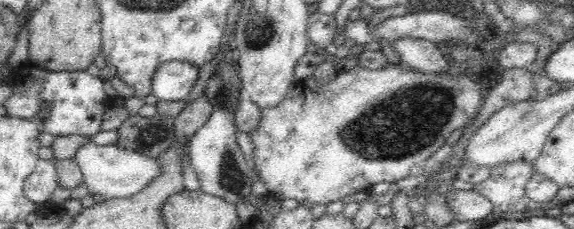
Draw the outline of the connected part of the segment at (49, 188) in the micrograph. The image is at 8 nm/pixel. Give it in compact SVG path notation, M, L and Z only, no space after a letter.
M40 159L31 176L24 182L23 192L34 204L46 203L59 187L55 161Z

